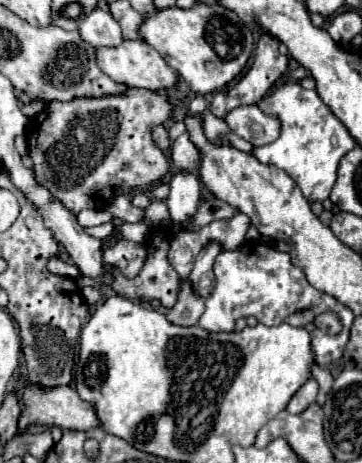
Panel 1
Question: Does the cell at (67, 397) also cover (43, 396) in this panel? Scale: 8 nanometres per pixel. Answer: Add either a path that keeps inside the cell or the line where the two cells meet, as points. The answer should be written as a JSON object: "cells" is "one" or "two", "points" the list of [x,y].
{"cells":"one","points":[[55,397]]}

